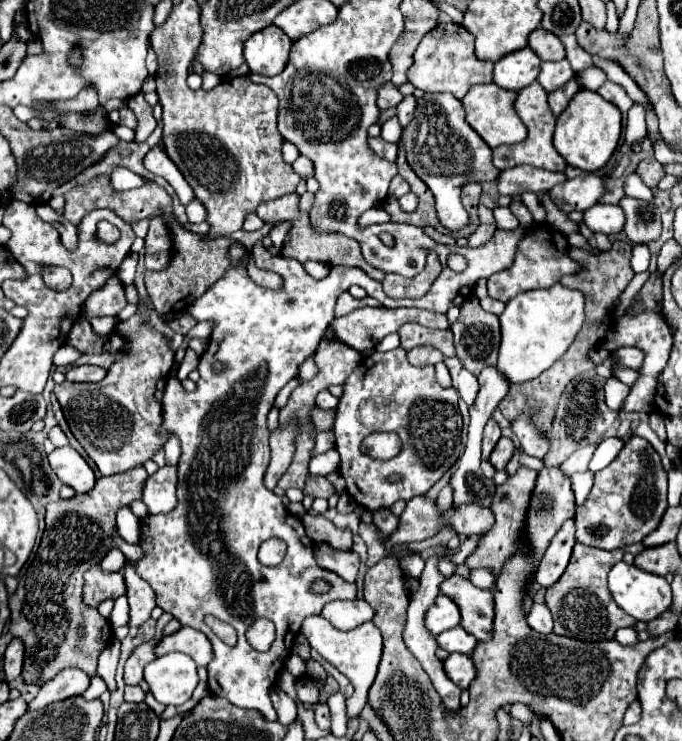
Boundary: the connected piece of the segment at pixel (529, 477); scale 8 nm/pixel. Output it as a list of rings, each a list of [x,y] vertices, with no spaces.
[[[520,467],[520,471],[514,477],[510,477],[504,485],[496,487],[496,495],[494,495],[494,501],[492,501],[496,521],[494,521],[492,529],[482,535],[482,539],[480,539],[478,547],[474,549],[474,553],[466,559],[466,565],[470,569],[474,569],[474,567],[488,567],[488,569],[496,571],[496,575],[498,575],[498,571],[502,569],[504,561],[514,553],[514,549],[516,549],[514,541],[520,535],[520,531],[524,529],[526,507],[528,507],[528,499],[530,499],[534,483],[536,483],[536,471]]]

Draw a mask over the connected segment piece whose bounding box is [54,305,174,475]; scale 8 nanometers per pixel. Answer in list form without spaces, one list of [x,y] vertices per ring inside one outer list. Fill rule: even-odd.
[[[138,305],[138,313],[128,321],[118,321],[118,333],[130,343],[126,355],[116,361],[106,379],[100,383],[72,383],[64,381],[54,387],[60,407],[70,423],[70,431],[96,463],[102,475],[116,475],[130,467],[142,465],[166,443],[168,435],[160,435],[160,401],[164,385],[172,369],[174,351],[168,347],[164,335],[156,333],[146,323],[146,309]]]

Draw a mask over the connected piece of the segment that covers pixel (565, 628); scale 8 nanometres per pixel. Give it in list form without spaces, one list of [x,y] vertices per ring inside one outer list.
[[[576,541],[572,559],[564,575],[558,579],[556,585],[548,587],[546,591],[546,605],[554,617],[556,635],[574,637],[578,641],[608,641],[608,639],[614,639],[616,629],[636,625],[636,619],[624,613],[616,605],[612,595],[608,595],[606,575],[618,561],[622,561],[622,555],[624,555],[624,549],[604,551],[604,549],[588,547]]]

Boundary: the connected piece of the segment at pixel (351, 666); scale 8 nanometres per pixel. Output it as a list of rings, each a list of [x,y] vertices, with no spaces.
[[[312,615],[308,619],[304,619],[300,633],[304,633],[304,637],[308,639],[308,645],[312,649],[316,649],[330,665],[334,665],[340,673],[344,673],[352,685],[354,685],[354,695],[350,699],[346,699],[346,707],[348,707],[348,719],[350,717],[358,717],[366,697],[368,697],[368,687],[372,687],[372,679],[376,679],[376,671],[378,671],[378,663],[382,657],[382,637],[380,631],[374,627],[374,623],[362,623],[352,631],[338,631],[336,627],[332,627],[324,617],[320,615]]]

